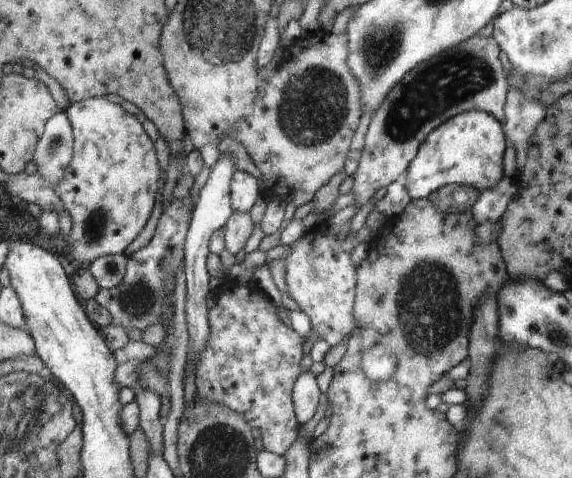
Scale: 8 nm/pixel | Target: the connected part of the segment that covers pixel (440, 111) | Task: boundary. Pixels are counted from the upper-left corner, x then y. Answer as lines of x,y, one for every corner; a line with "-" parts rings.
474,35
474,38
462,41
440,56
432,57
426,64
415,66
393,88
370,119
359,165
351,171
354,179
350,191
353,194
352,205
356,204
360,210
376,197
377,190
396,180
403,180
408,165
425,138
453,116
482,111
505,123
503,108
509,82
500,63
500,52
501,48
493,36
483,38

